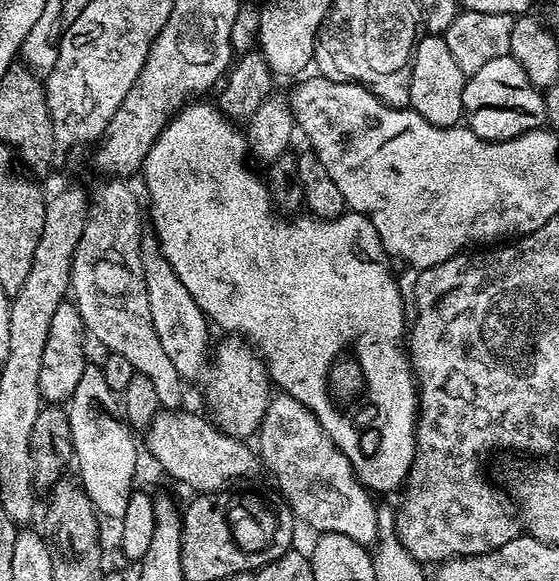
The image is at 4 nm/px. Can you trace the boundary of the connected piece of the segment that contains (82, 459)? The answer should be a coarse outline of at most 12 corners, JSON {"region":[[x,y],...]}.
{"region":[[101,366],[66,401],[78,481],[119,521],[138,449]]}

